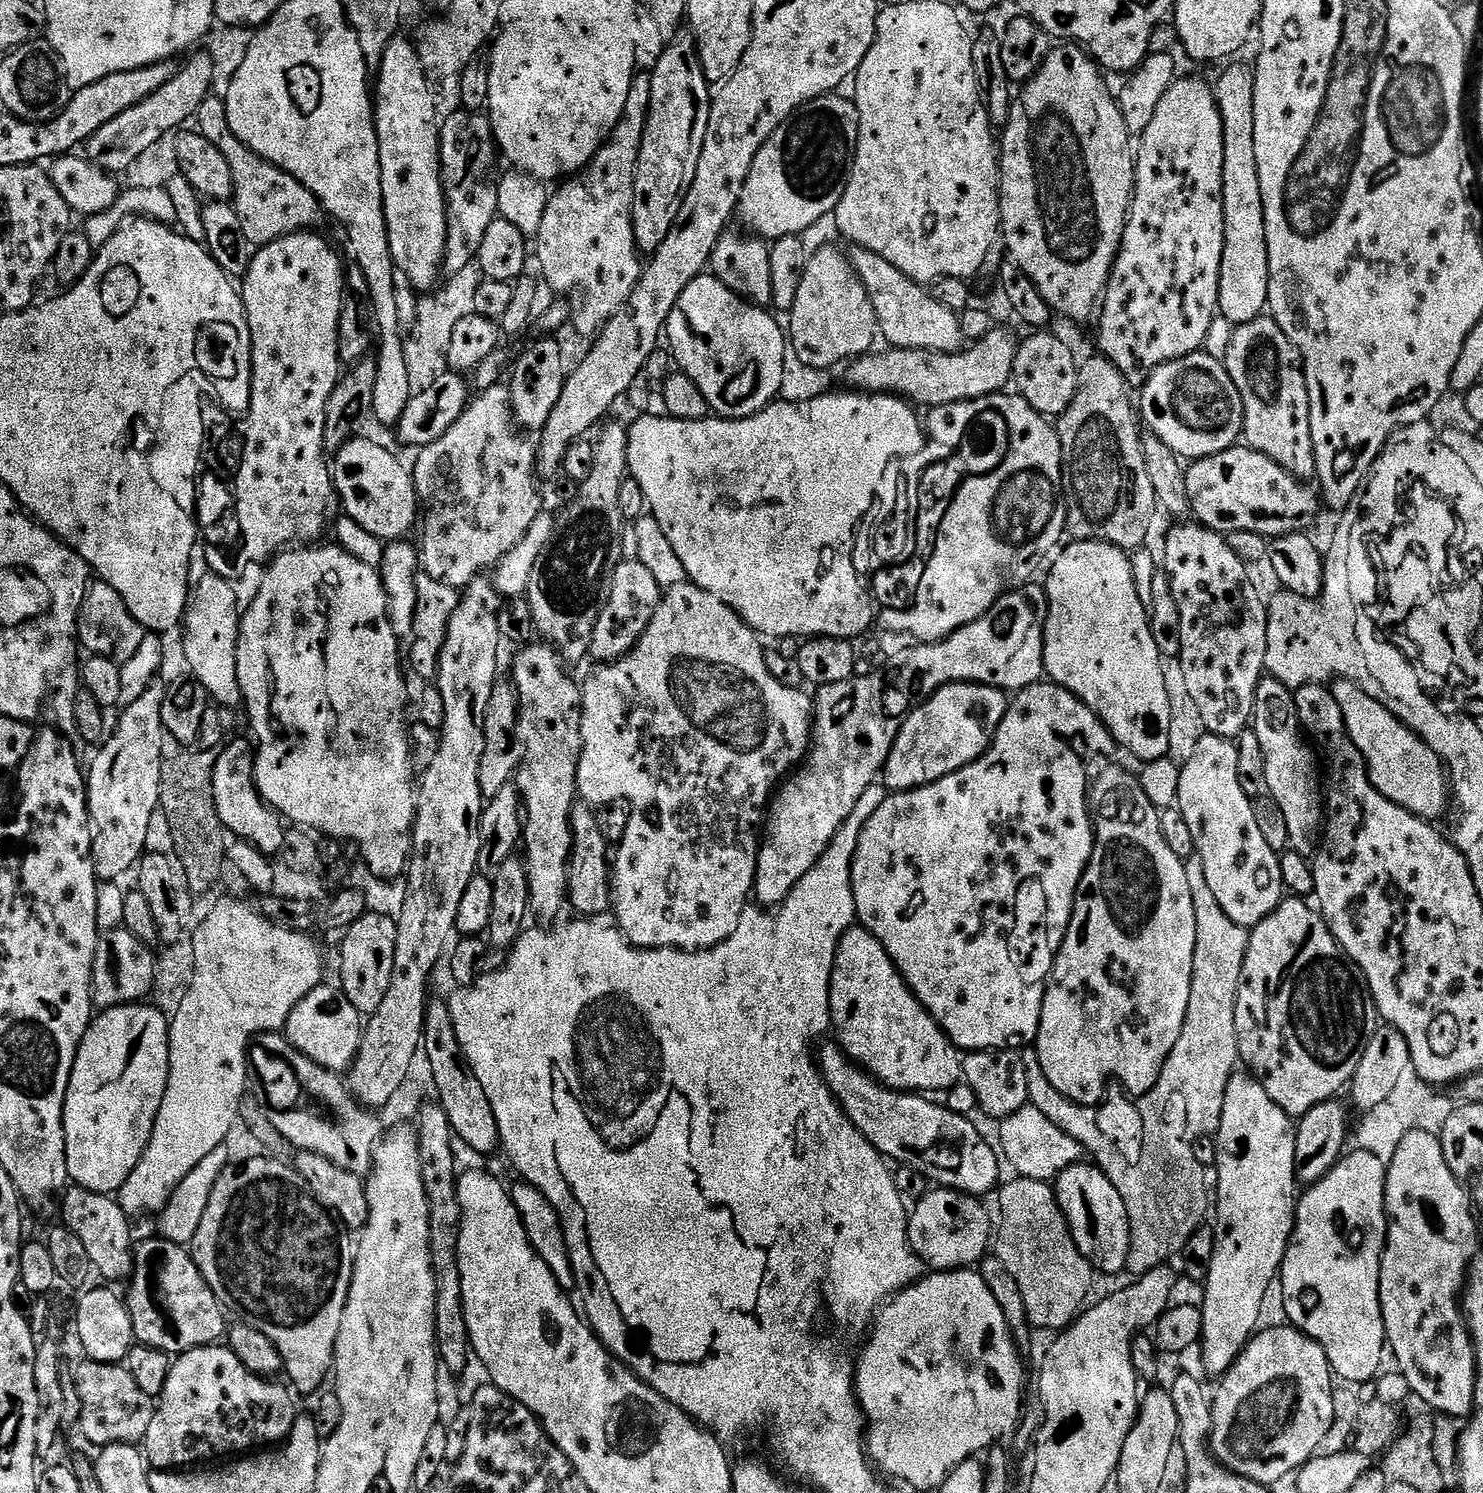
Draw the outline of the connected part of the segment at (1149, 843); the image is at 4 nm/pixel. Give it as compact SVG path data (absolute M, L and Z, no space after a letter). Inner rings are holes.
M1105 767L1100 777L1095 777L1094 783L1090 788L1090 804L1094 809L1094 831L1096 833L1096 841L1092 847L1090 854L1090 862L1086 866L1086 870L1080 879L1080 885L1076 891L1076 901L1072 907L1072 917L1068 923L1068 929L1064 935L1064 941L1060 947L1060 951L1056 953L1056 960L1052 963L1052 975L1048 977L1048 986L1044 990L1044 1001L1042 1002L1042 1014L1040 1015L1040 1025L1038 1026L1038 1034L1036 1035L1036 1043L1034 1045L1037 1056L1040 1059L1039 1068L1042 1074L1049 1079L1050 1086L1053 1087L1054 1092L1059 1092L1065 1096L1067 1100L1073 1100L1075 1104L1080 1104L1083 1108L1095 1108L1101 1103L1102 1097L1092 1089L1092 1084L1096 1084L1099 1080L1108 1080L1113 1076L1116 1080L1121 1080L1126 1087L1129 1088L1129 1093L1143 1094L1149 1092L1151 1088L1158 1082L1158 1078L1162 1074L1162 1066L1166 1062L1166 1058L1170 1058L1170 1050L1174 1050L1174 1042L1178 1042L1178 1034L1182 1034L1182 1026L1186 1022L1186 1006L1190 1006L1190 982L1194 974L1194 946L1198 938L1198 922L1194 914L1194 898L1190 890L1190 882L1188 881L1189 869L1186 867L1185 861L1178 858L1178 854L1174 854L1174 850L1170 850L1170 846L1166 846L1166 838L1160 829L1160 812L1150 802L1150 798L1146 798L1146 794L1142 790L1139 779L1135 775L1131 776L1124 768L1108 768Z

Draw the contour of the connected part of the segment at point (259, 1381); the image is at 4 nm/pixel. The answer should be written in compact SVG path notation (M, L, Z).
M227 1346L195 1348L179 1353L166 1378L166 1386L158 1397L152 1429L142 1441L149 1465L156 1470L184 1470L189 1466L203 1465L200 1464L203 1460L216 1460L219 1456L236 1458L253 1450L283 1444L296 1425L298 1411L291 1394L276 1383L280 1382L273 1382L246 1370L246 1366L242 1366L240 1359Z

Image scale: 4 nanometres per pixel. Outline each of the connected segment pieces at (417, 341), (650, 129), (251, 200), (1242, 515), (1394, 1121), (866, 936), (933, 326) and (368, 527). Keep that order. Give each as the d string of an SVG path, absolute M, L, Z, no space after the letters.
M402 271L394 274L394 282L399 324L403 335L403 352L406 354L408 372L412 376L410 388L413 395L416 395L424 389L429 389L442 374L449 371L448 352L454 328L462 318L475 313L476 294L475 289L470 286L469 288L448 286L440 298L421 296Z
M682 28L668 48L664 49L651 69L651 108L648 111L647 126L643 132L642 146L639 150L638 166L635 172L634 206L632 221L636 247L641 253L654 254L665 242L682 210L682 202L696 177L698 160L705 146L706 128L712 109L712 88L702 70L700 56L697 54L696 37L691 29Z
M209 94L198 106L194 117L195 127L199 133L214 144L226 158L233 179L233 194L230 203L236 209L242 222L242 234L246 234L249 245L263 246L281 240L295 232L312 230L317 227L322 209L316 195L298 178L284 172L270 161L263 160L250 146L246 146L230 130L228 115L223 99L219 95Z
M1233 446L1217 456L1204 456L1201 460L1191 461L1186 468L1191 515L1205 528L1221 534L1252 531L1275 538L1308 530L1322 509L1317 489L1308 487L1312 486L1291 476L1265 452L1247 446Z
M1412 1063L1399 1075L1399 1081L1400 1083L1394 1087L1394 1092L1382 1105L1367 1111L1362 1116L1363 1120L1358 1128L1357 1145L1363 1151L1374 1154L1385 1166L1393 1160L1394 1151L1407 1132L1418 1128L1426 1133L1439 1135L1445 1128L1446 1119L1450 1118L1456 1107L1454 1100L1442 1096L1438 1093L1441 1091L1425 1083Z
M853 926L836 947L830 982L832 1028L844 1053L886 1088L936 1094L962 1080L962 1052L940 1029L900 976L890 954L874 934Z
M853 247L850 252L852 269L858 274L858 278L866 286L870 302L876 311L876 323L879 331L894 348L917 348L918 350L930 350L931 352L959 352L965 347L966 339L963 330L960 328L961 317L951 312L942 302L936 300L935 295L925 285L918 284L911 280L902 270L890 266L886 258L874 254L865 248Z
M365 438L346 441L334 452L330 467L335 495L344 503L343 515L348 516L362 530L385 542L400 542L418 524L418 501L409 465L403 464L392 452Z

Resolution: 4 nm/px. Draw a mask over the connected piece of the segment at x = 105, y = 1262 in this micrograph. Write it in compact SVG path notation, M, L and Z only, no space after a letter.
M69 1187L63 1193L63 1223L78 1238L82 1238L86 1250L90 1253L90 1262L97 1273L105 1276L105 1281L127 1281L134 1267L134 1244L132 1248L133 1221L121 1210L112 1196L103 1196L97 1192L88 1192L84 1188Z

